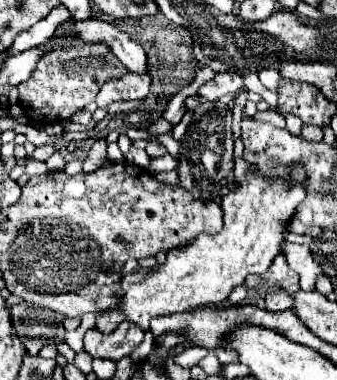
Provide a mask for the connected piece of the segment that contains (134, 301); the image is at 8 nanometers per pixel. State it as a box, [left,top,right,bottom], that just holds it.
[95,159,307,335]

